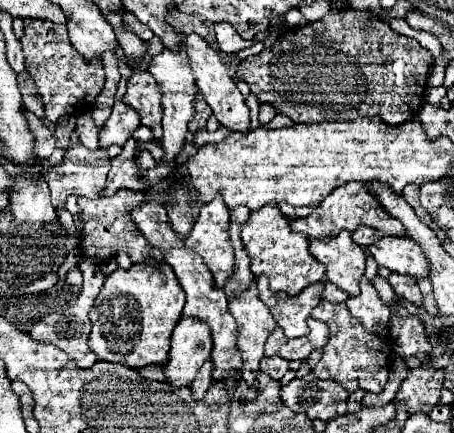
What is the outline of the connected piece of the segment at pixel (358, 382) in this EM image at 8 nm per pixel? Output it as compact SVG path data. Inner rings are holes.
M321 301L311 311L311 317L329 325L329 341L323 347L321 361L313 367L313 375L317 375L317 379L335 379L337 383L343 383L343 387L347 391L365 389L371 393L381 393L387 383L389 365L393 359L393 351L391 351L387 339L379 339L377 335L369 335L361 327L361 321L357 321L349 315L345 303Z

